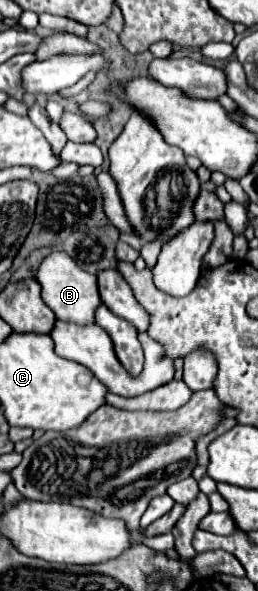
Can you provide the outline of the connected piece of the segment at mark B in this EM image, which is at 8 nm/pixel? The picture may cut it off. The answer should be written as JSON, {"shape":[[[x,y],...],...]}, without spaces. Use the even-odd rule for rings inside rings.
{"shape":[[[52,252],[50,256],[46,256],[36,274],[36,280],[42,286],[42,298],[54,310],[58,320],[80,324],[80,326],[88,326],[96,322],[94,320],[96,310],[98,306],[102,306],[102,300],[98,294],[98,278],[78,268],[78,264],[66,252]]]}

